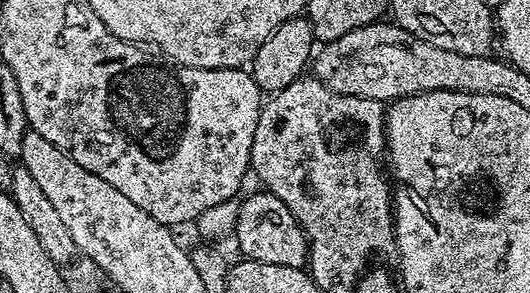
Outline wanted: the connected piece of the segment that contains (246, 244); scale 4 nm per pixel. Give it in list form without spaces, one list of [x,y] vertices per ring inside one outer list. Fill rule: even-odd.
[[[267,191],[253,193],[242,200],[238,207],[237,222],[232,236],[237,239],[237,249],[242,258],[263,263],[275,263],[279,267],[305,269],[307,265],[307,242],[305,233],[287,207],[275,195]]]

